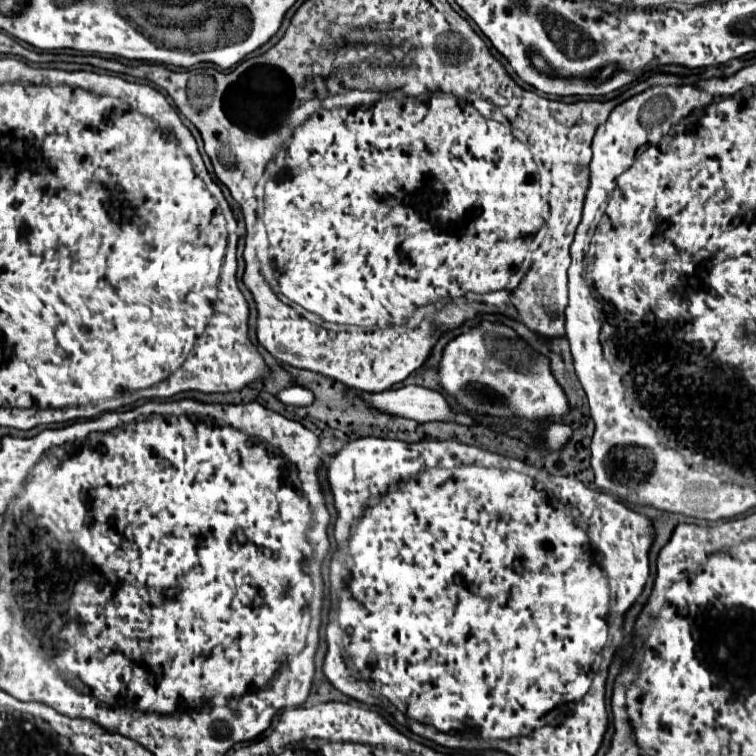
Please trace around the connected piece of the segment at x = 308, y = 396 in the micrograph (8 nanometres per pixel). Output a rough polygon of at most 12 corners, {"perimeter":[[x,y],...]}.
{"perimeter":[[299,385],[281,391],[285,405],[309,407],[315,401],[309,389]]}

